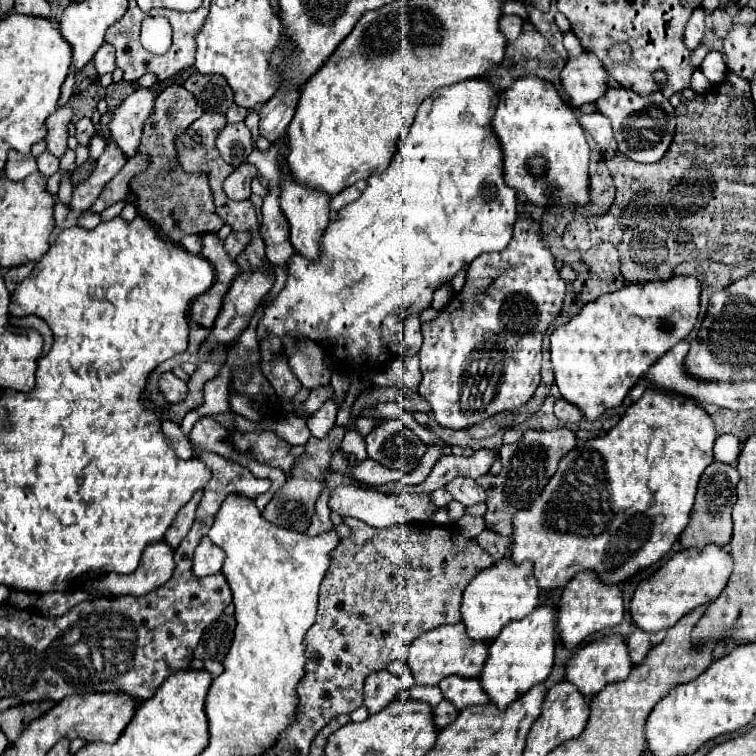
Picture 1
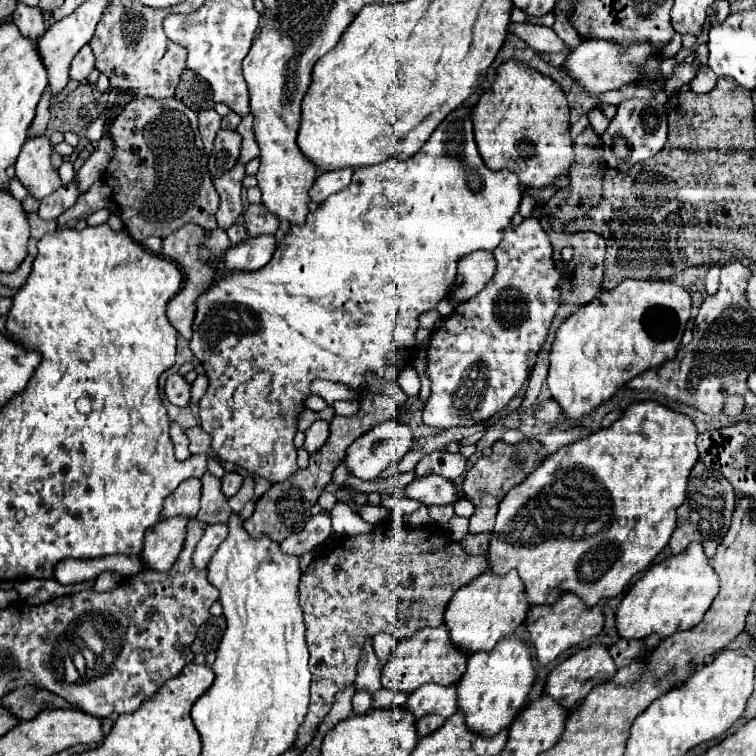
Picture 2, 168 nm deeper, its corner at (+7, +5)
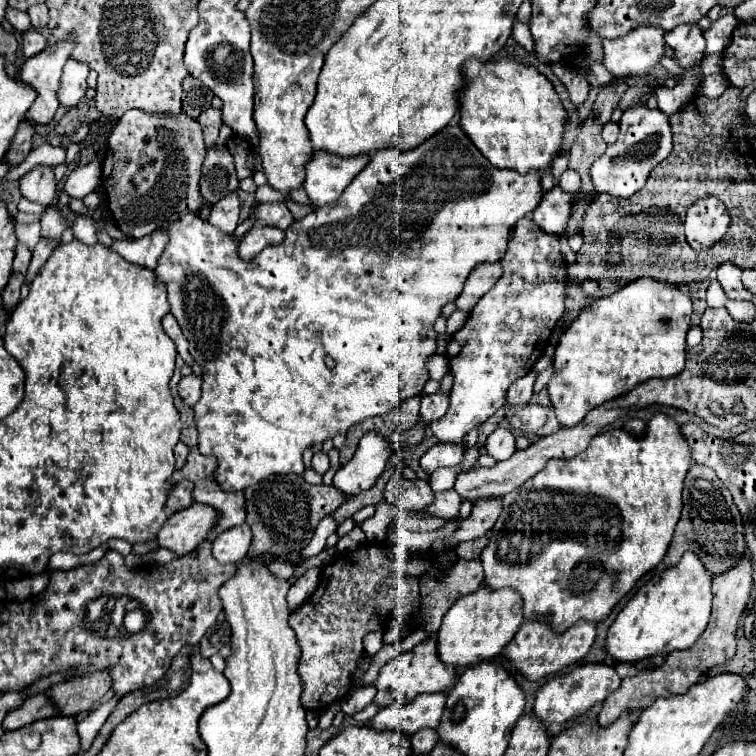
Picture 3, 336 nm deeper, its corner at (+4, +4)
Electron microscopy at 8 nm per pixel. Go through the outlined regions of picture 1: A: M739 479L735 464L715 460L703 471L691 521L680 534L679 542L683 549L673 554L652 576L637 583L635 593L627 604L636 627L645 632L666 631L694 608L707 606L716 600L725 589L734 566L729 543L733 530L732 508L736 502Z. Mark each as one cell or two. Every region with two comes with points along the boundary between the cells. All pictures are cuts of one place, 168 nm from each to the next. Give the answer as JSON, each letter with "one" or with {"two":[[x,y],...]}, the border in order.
{"A":{"two":[[728,546],[719,546],[712,542],[700,548],[686,547],[683,549]]}}

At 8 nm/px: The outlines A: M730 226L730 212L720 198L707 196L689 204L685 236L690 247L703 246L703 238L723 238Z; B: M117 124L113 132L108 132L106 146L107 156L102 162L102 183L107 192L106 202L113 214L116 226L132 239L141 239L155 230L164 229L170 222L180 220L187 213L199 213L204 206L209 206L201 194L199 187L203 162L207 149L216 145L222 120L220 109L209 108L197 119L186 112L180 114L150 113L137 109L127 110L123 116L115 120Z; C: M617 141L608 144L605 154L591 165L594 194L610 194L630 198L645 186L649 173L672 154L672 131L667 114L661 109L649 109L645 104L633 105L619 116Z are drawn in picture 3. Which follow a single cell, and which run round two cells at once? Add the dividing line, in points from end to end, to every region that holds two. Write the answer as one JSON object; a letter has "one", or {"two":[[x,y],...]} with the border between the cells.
{"A":"one","B":{"two":[[196,119],[200,125],[204,145],[207,148]]},"C":"one"}

